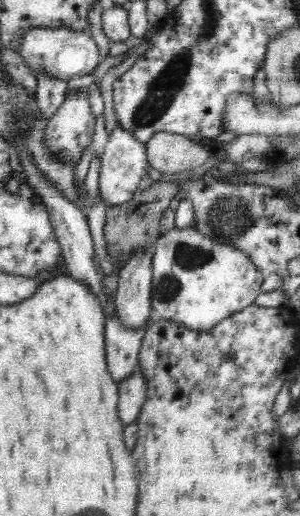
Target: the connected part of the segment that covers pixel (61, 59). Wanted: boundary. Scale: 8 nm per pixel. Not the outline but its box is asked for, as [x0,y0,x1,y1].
[18,26,101,81]

